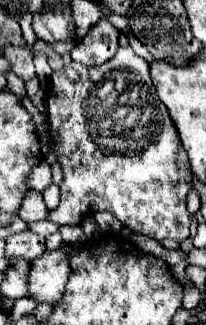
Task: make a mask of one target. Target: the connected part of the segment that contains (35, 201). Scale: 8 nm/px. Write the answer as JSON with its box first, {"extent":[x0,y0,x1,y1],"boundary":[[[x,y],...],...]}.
{"extent":[19,190,47,223],"boundary":[[[29,190],[23,204],[21,204],[21,210],[19,210],[19,218],[26,223],[35,222],[47,218],[47,206],[43,202],[43,196],[41,192],[35,192],[35,190]]]}

